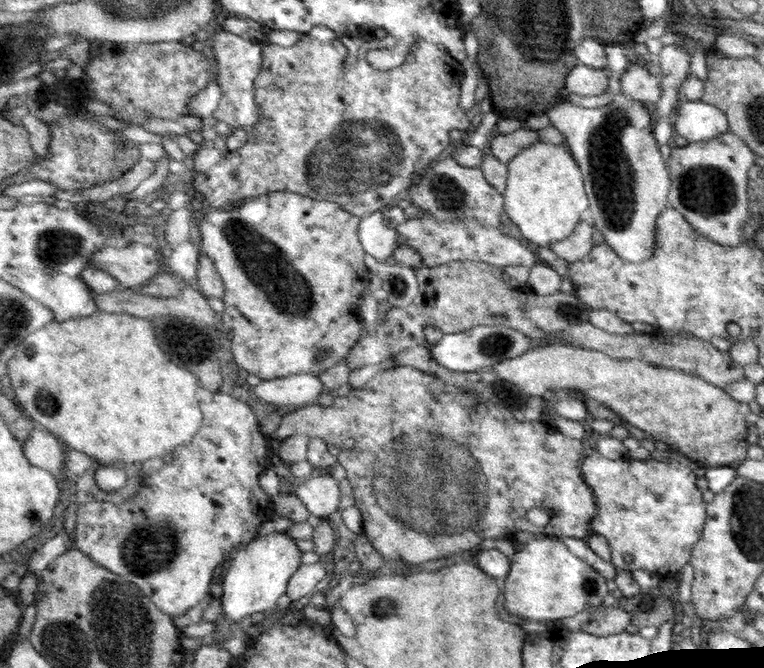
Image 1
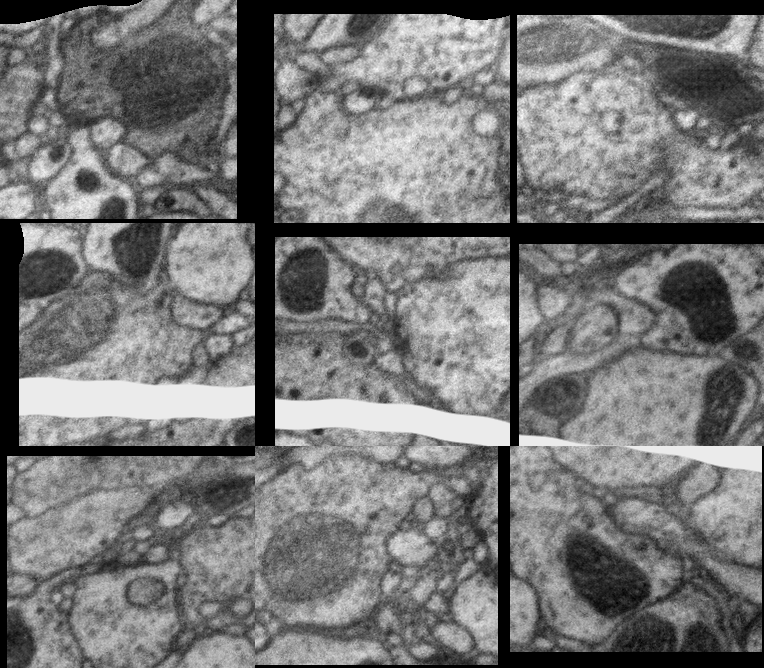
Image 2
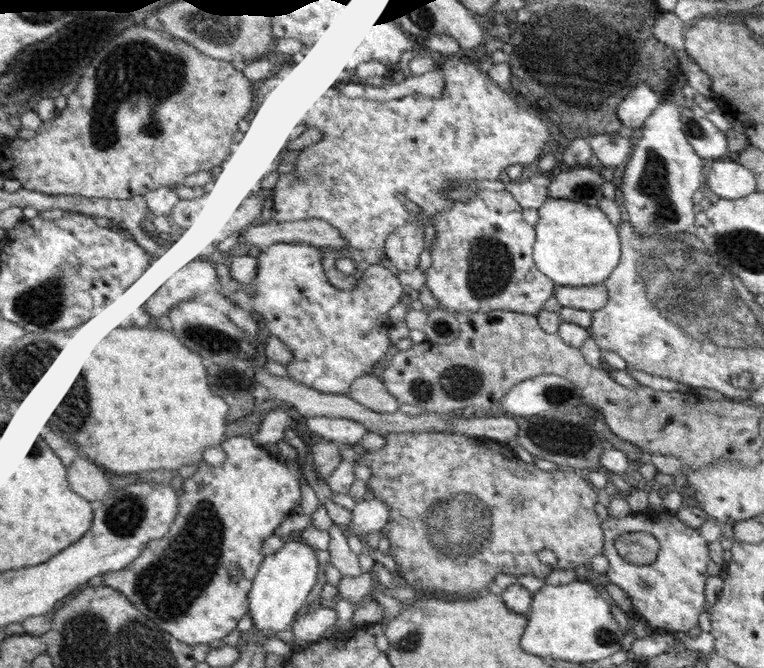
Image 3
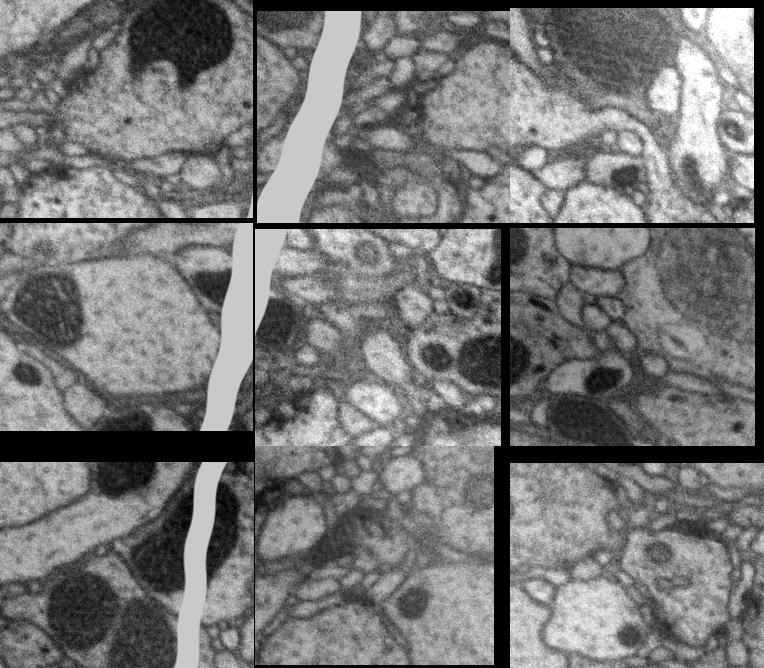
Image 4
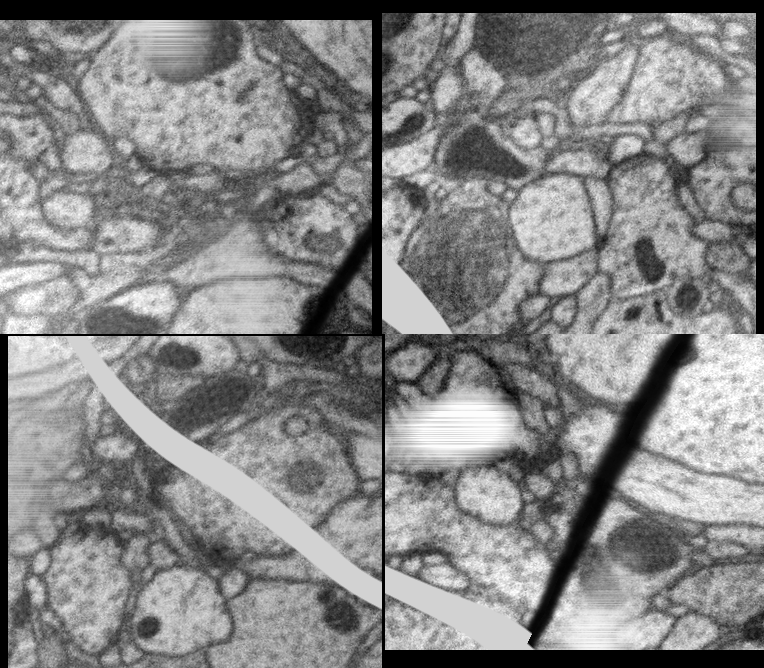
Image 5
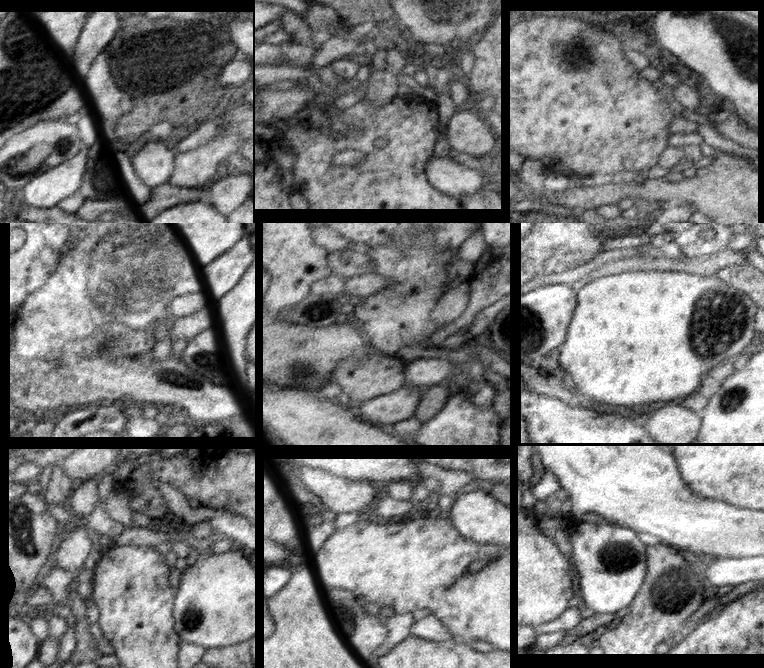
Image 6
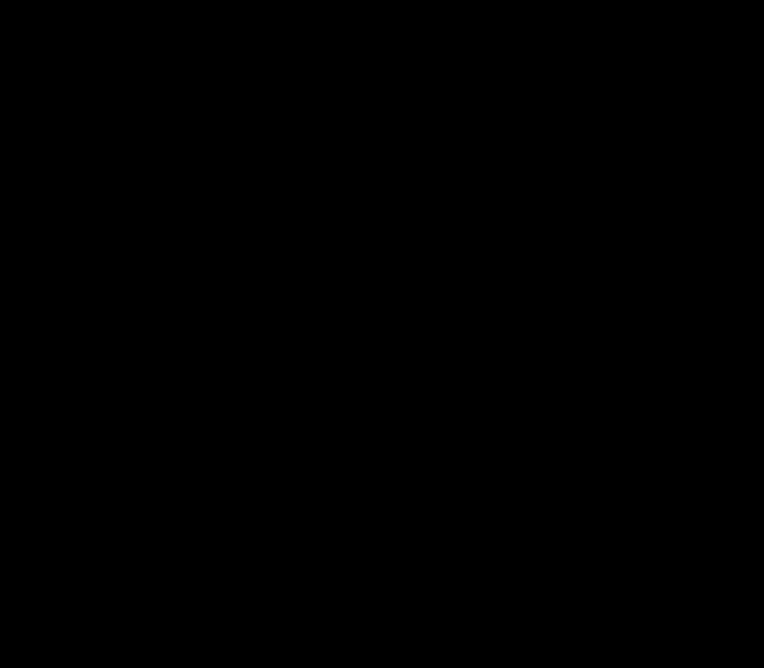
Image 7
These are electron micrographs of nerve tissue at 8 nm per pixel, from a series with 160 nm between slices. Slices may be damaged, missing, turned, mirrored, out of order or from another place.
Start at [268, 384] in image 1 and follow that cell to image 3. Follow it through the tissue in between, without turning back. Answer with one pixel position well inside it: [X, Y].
[342, 431]

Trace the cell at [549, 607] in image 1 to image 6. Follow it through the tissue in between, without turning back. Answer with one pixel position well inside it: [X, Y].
[218, 604]

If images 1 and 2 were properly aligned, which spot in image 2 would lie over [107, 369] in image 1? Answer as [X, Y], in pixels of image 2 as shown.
[650, 412]

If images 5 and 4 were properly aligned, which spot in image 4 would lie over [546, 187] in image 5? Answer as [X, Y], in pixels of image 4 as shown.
[606, 194]

